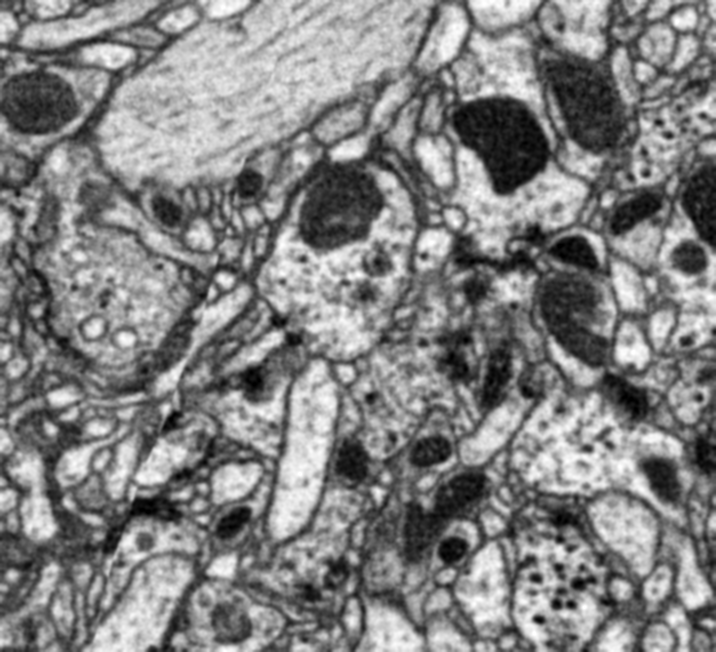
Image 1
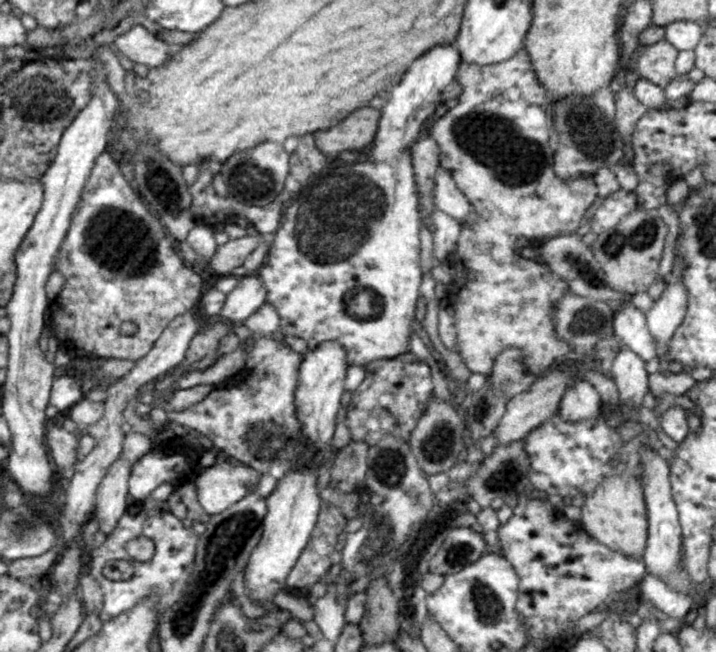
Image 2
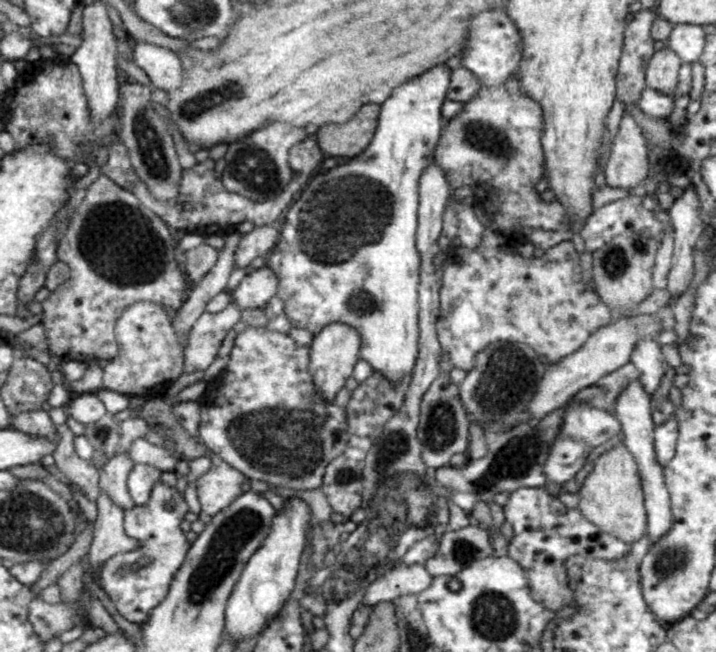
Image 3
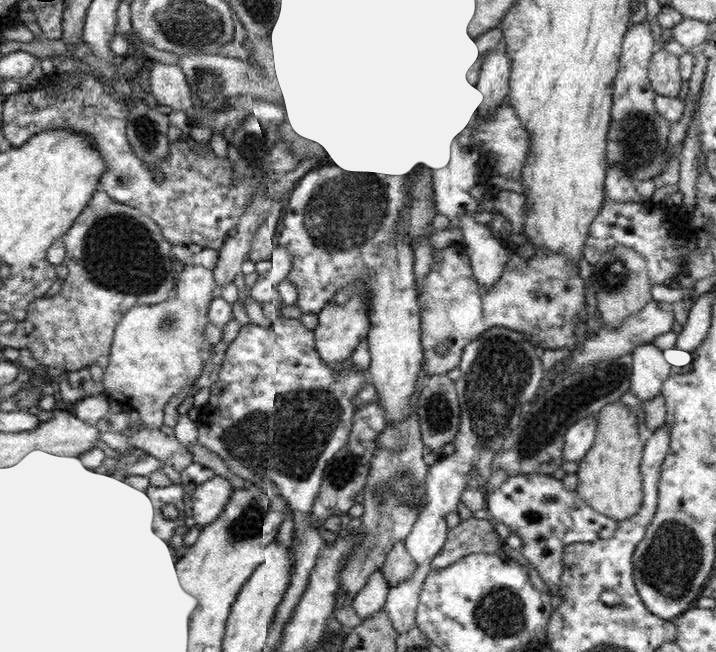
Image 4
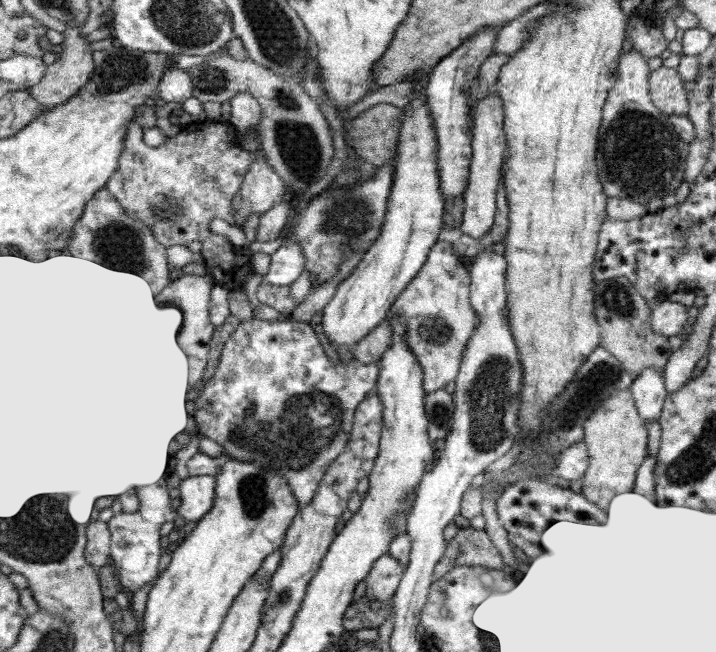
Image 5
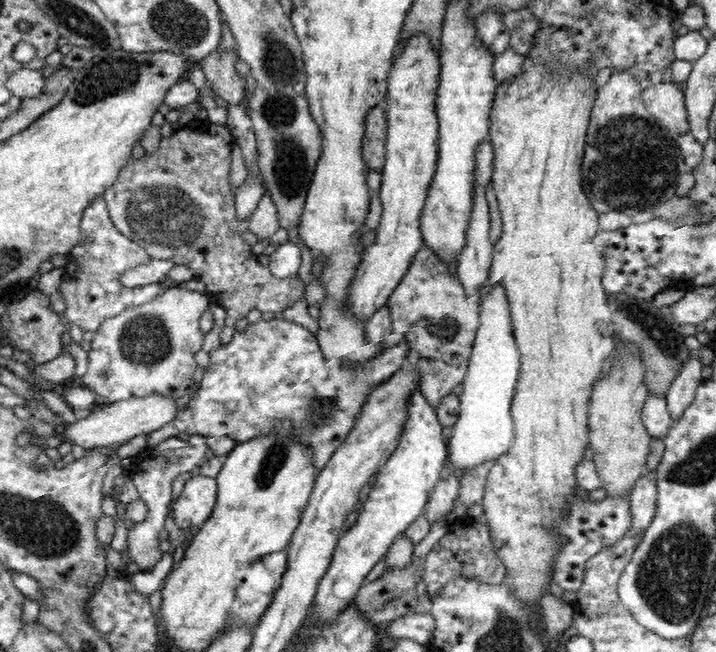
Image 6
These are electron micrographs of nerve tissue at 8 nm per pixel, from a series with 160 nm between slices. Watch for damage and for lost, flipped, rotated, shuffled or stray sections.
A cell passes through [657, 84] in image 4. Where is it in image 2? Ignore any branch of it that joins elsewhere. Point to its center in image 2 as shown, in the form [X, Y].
[658, 64]

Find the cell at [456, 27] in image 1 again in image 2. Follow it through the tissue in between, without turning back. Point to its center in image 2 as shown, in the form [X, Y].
[343, 267]

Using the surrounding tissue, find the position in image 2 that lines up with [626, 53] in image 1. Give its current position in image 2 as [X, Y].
[624, 61]

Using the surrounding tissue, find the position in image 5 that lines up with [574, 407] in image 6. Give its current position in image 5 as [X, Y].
[568, 409]

